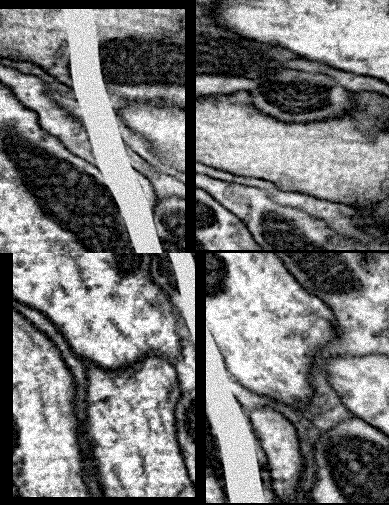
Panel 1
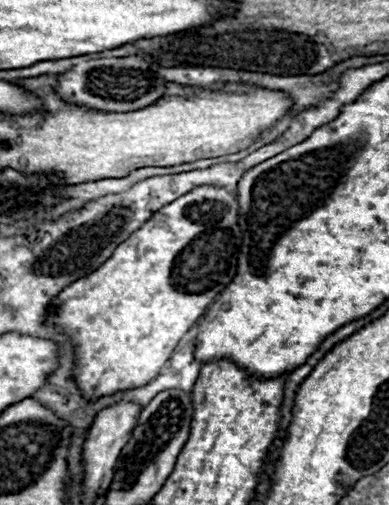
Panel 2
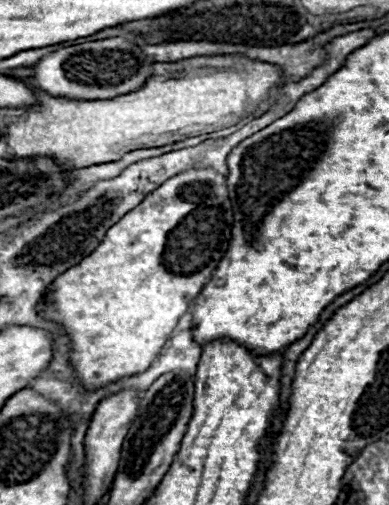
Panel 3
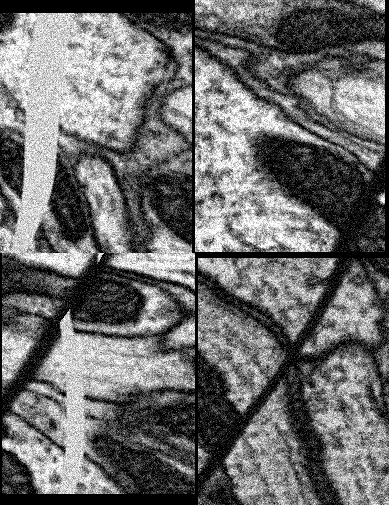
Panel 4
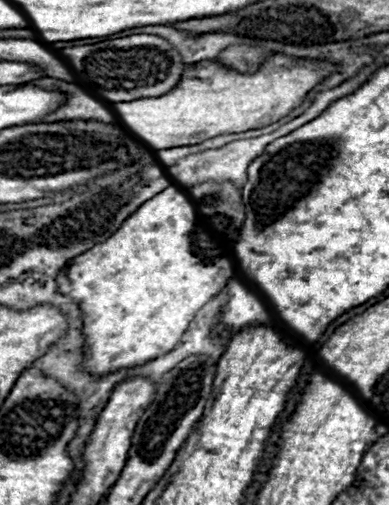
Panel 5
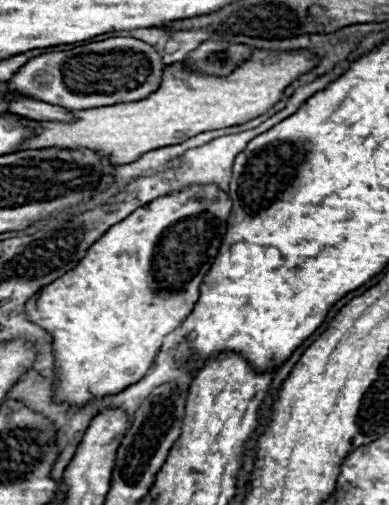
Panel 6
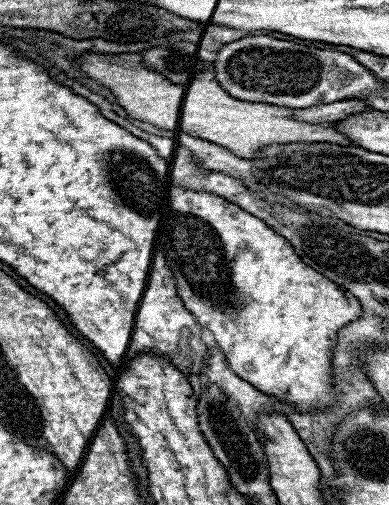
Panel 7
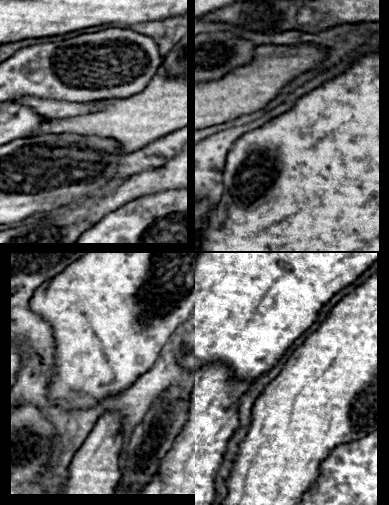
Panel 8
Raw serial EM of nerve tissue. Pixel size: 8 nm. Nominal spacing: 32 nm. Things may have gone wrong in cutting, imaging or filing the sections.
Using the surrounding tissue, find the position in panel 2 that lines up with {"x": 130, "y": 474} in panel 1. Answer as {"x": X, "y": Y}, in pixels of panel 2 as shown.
{"x": 234, "y": 475}

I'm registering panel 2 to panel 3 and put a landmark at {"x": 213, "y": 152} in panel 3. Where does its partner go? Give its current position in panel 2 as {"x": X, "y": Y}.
{"x": 225, "y": 176}

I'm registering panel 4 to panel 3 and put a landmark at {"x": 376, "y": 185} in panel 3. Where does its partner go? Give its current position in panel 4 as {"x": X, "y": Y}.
{"x": 205, "y": 196}

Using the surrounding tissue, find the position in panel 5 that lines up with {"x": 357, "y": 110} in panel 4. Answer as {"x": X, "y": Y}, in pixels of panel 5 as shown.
{"x": 251, "y": 104}

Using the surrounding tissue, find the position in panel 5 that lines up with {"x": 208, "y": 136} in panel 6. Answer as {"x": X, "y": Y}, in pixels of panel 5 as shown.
{"x": 227, "y": 138}

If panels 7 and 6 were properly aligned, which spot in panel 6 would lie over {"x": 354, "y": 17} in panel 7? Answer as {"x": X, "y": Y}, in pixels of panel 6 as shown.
{"x": 26, "y": 20}

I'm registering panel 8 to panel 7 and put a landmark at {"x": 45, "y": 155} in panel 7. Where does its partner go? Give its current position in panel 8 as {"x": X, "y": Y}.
{"x": 346, "y": 148}

